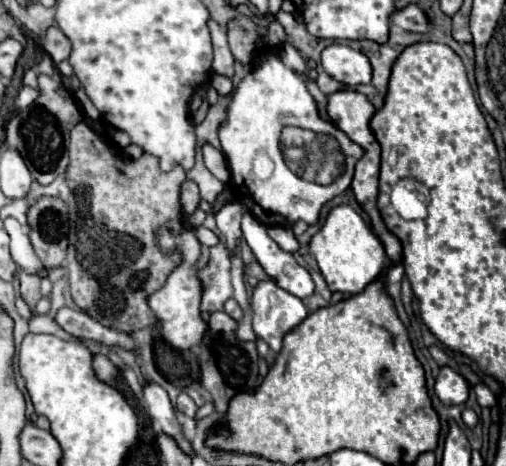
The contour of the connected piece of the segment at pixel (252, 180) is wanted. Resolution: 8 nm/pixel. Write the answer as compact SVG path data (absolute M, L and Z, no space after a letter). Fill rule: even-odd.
M277 48L259 54L253 68L233 90L225 122L219 126L219 140L223 154L227 156L231 184L235 186L239 200L265 226L291 226L295 220L315 224L323 204L349 188L353 166L357 158L361 158L361 148L355 142L349 142L349 138L345 138L345 134L341 134L341 130L337 130L331 122L325 122L319 116L305 80L283 64ZM285 126L299 126L317 134L333 136L345 154L343 174L327 186L307 182L293 174L279 154L279 132Z

